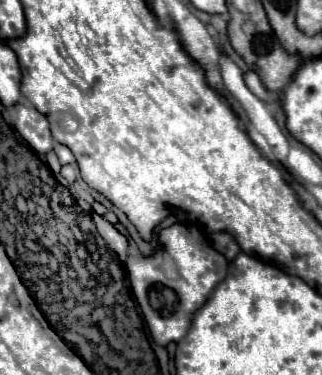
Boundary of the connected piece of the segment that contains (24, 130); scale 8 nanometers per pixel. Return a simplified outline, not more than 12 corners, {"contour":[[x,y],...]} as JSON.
{"contour":[[16,105],[16,131],[40,155],[54,149],[50,123]]}

